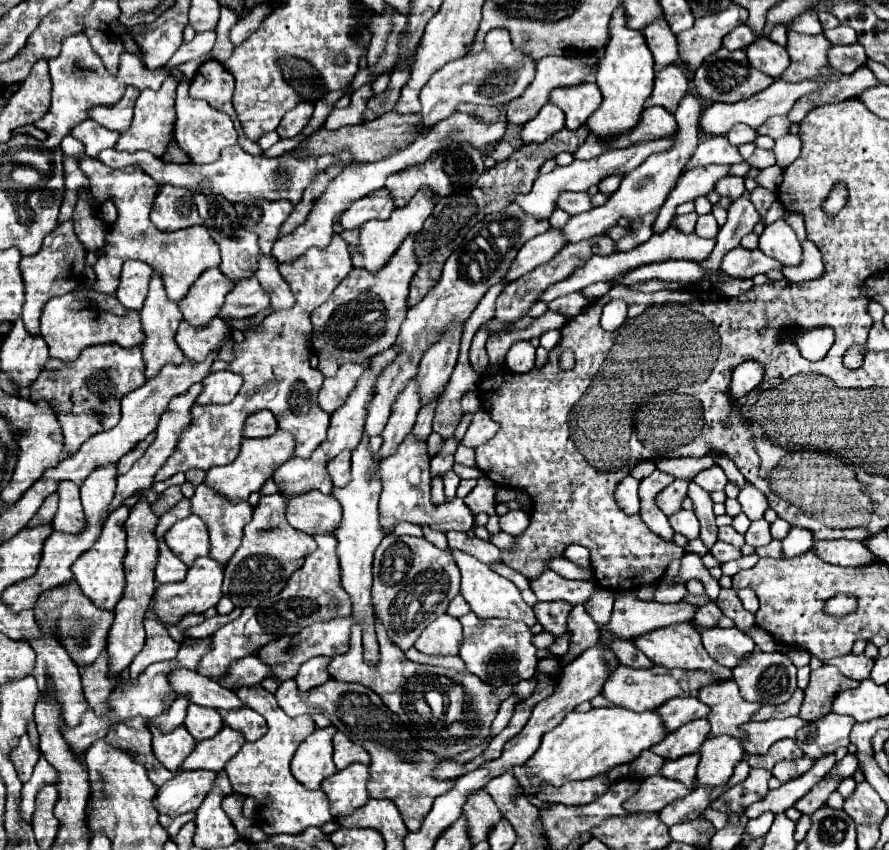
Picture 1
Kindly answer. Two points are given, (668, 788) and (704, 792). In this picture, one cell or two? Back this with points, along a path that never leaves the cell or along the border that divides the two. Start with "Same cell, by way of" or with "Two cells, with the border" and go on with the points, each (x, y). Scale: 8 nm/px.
Two cells, with the border (658, 814), (672, 801), (684, 798), (686, 795), (691, 795), (692, 791), (695, 791), (699, 784)

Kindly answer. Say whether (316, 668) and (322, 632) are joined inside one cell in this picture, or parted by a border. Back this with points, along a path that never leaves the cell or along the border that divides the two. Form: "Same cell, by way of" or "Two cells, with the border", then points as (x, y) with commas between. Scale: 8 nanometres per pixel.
Two cells, with the border (293, 679), (300, 670), (302, 663), (305, 663), (308, 659), (316, 658), (317, 656), (328, 656), (331, 658)

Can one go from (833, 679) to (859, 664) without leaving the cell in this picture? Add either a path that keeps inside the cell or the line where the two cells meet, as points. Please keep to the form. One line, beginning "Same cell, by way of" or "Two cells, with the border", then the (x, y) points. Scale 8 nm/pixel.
Two cells, with the border (825, 664), (836, 666), (844, 675), (846, 675), (846, 677), (849, 677), (850, 679), (860, 680), (861, 682)

